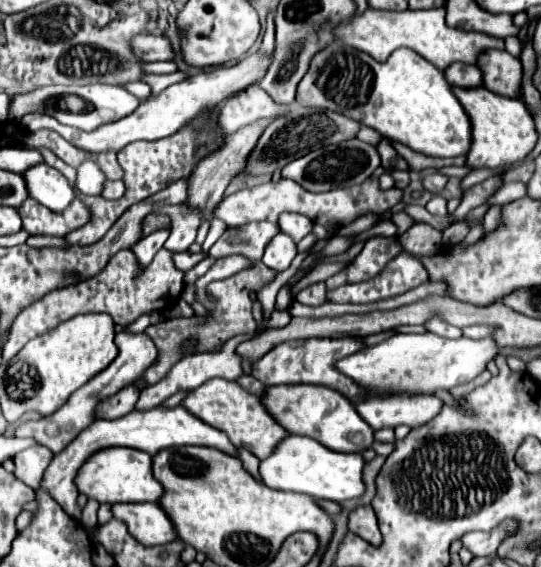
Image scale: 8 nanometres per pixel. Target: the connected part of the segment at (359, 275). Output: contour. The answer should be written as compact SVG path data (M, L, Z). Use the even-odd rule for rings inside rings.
M370 237L360 255L344 271L326 279L326 287L334 289L344 283L368 281L376 277L400 251L402 247L396 243L396 237Z

